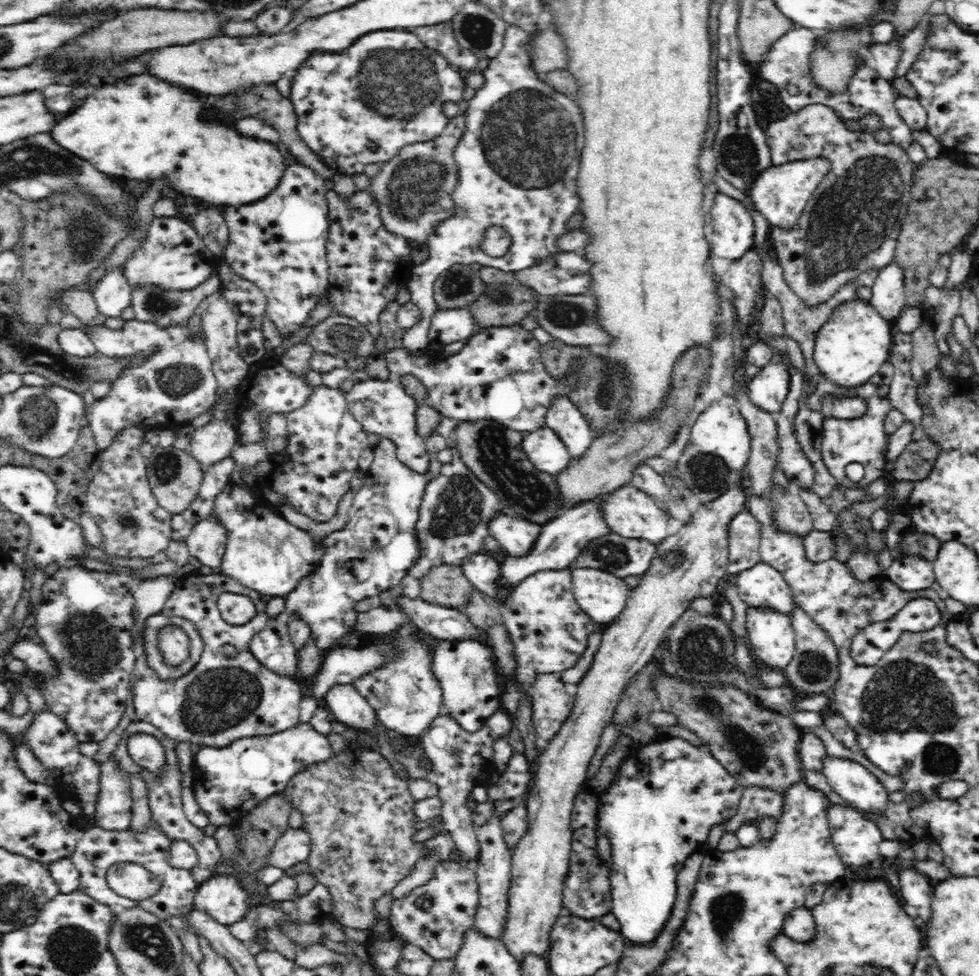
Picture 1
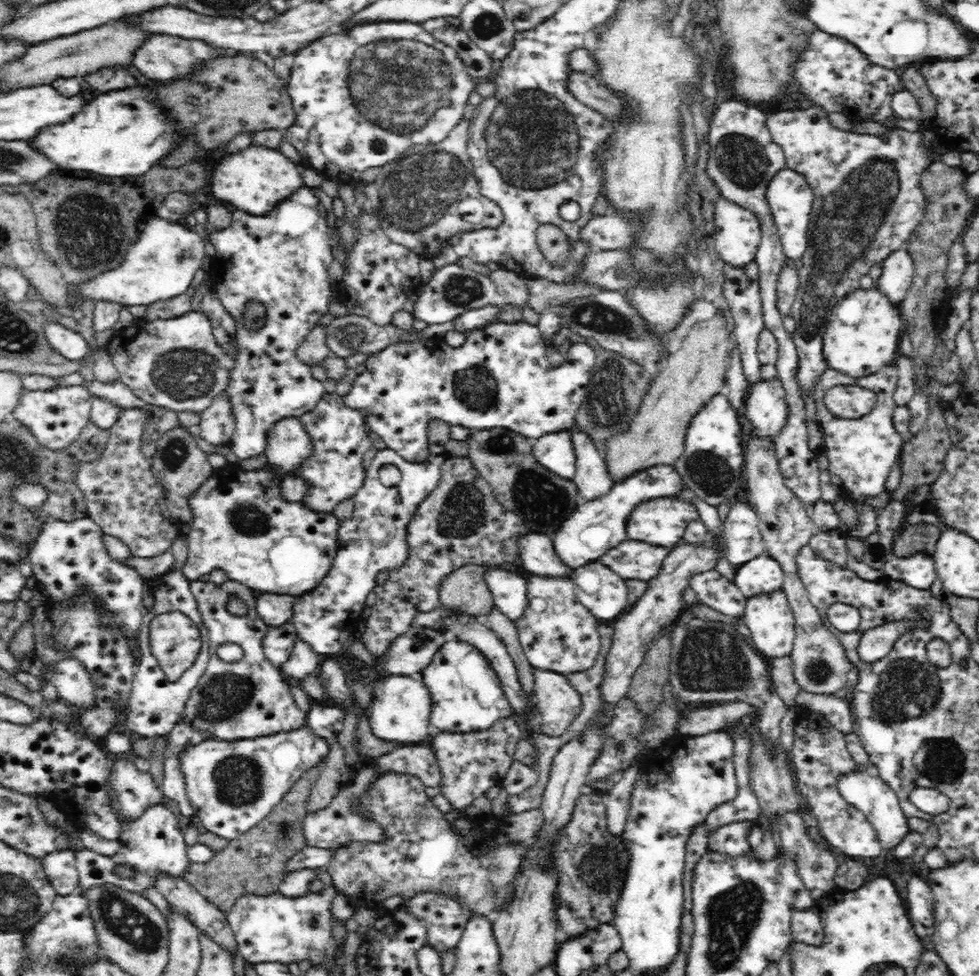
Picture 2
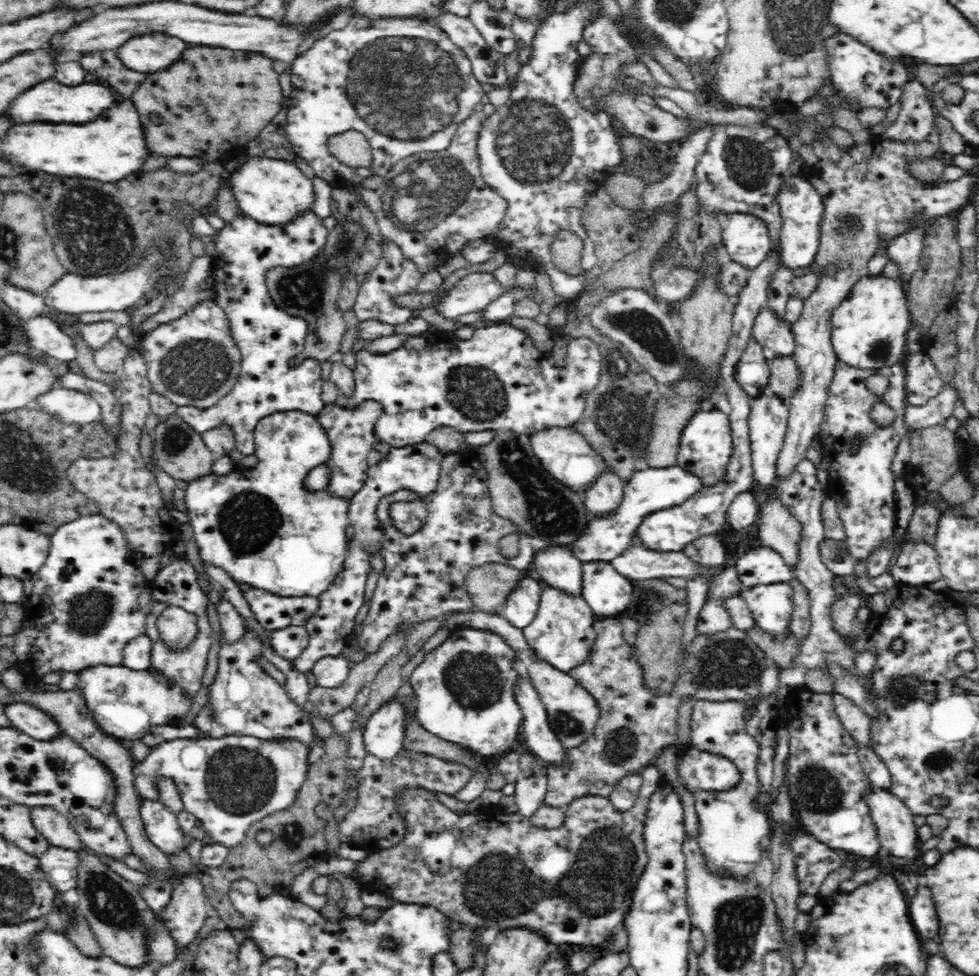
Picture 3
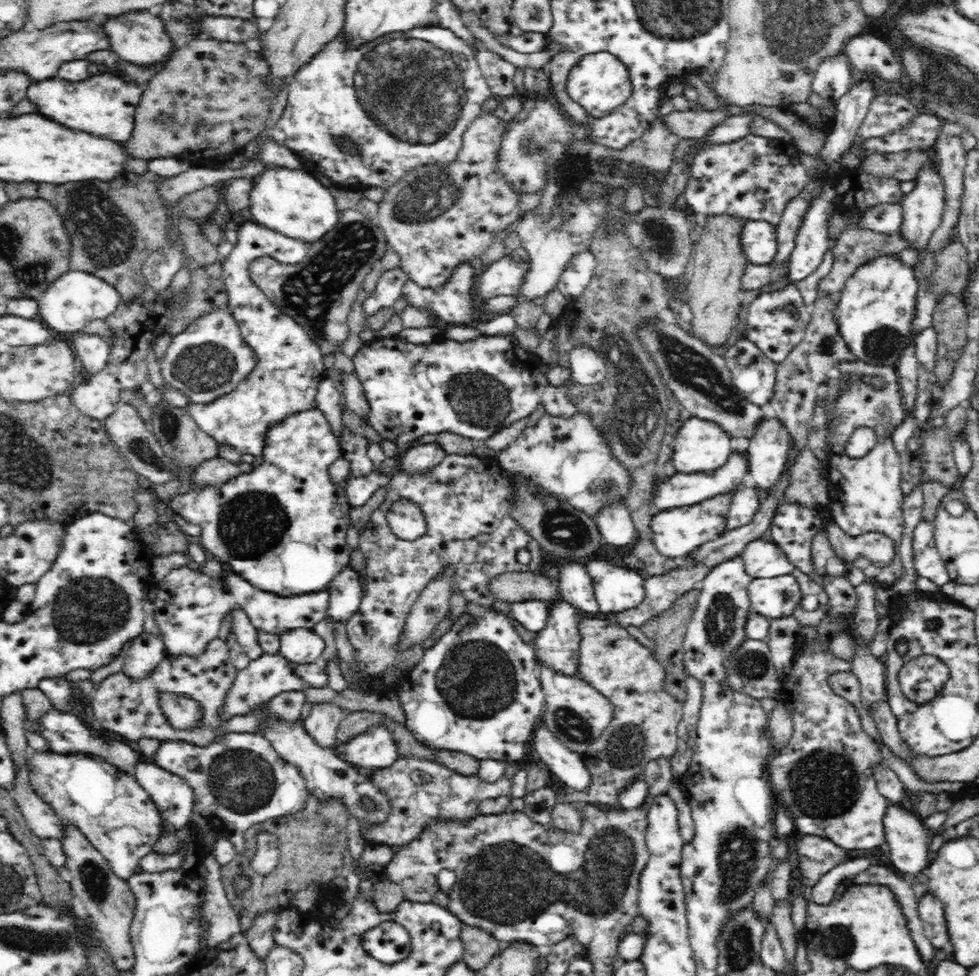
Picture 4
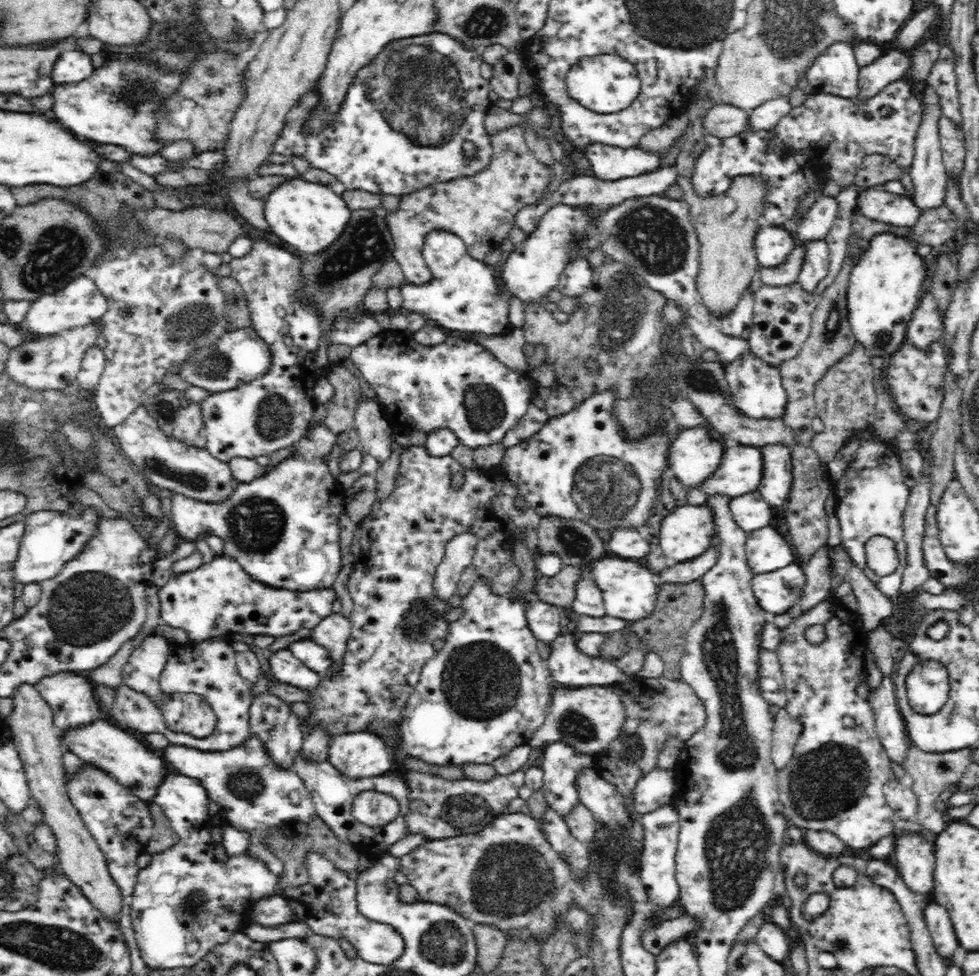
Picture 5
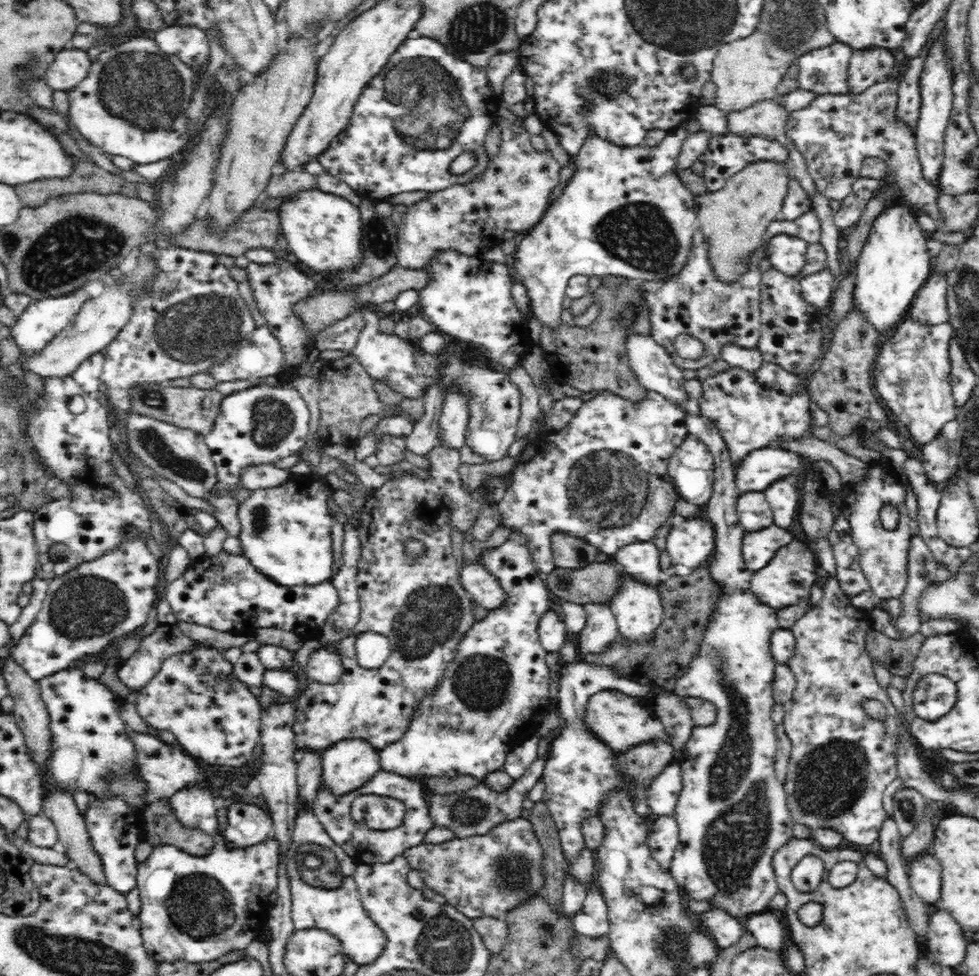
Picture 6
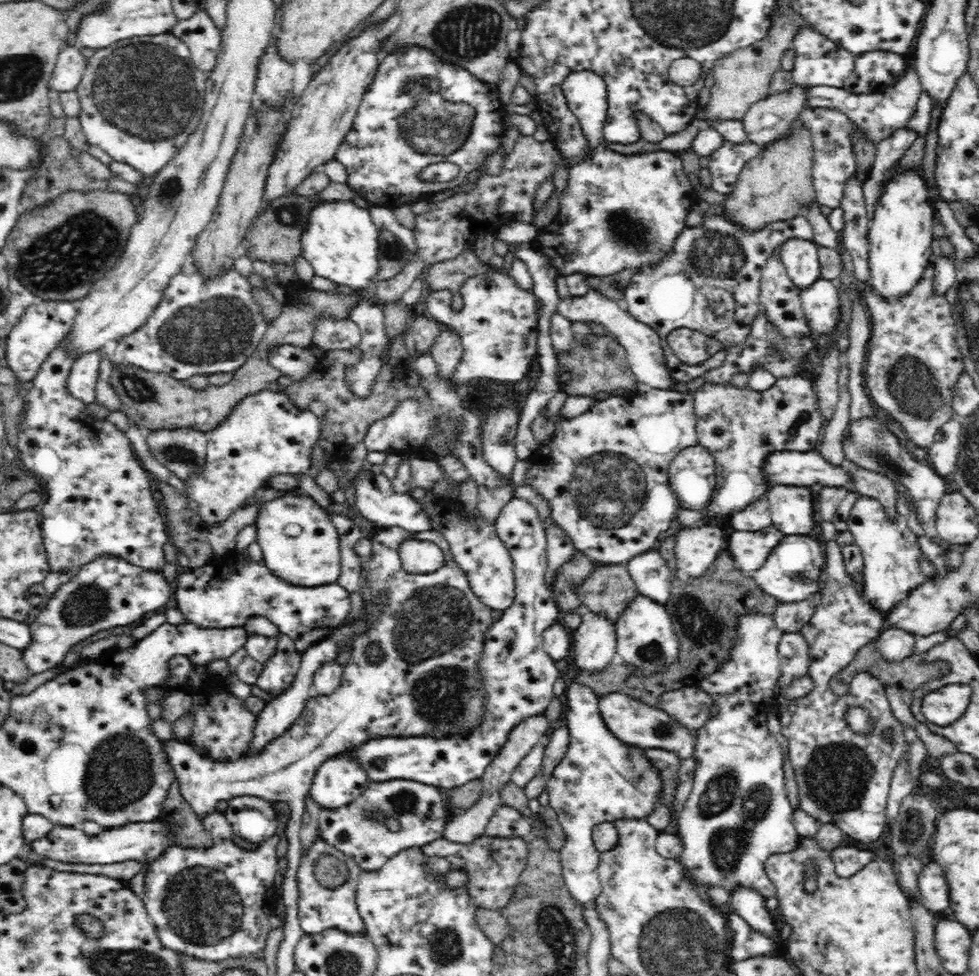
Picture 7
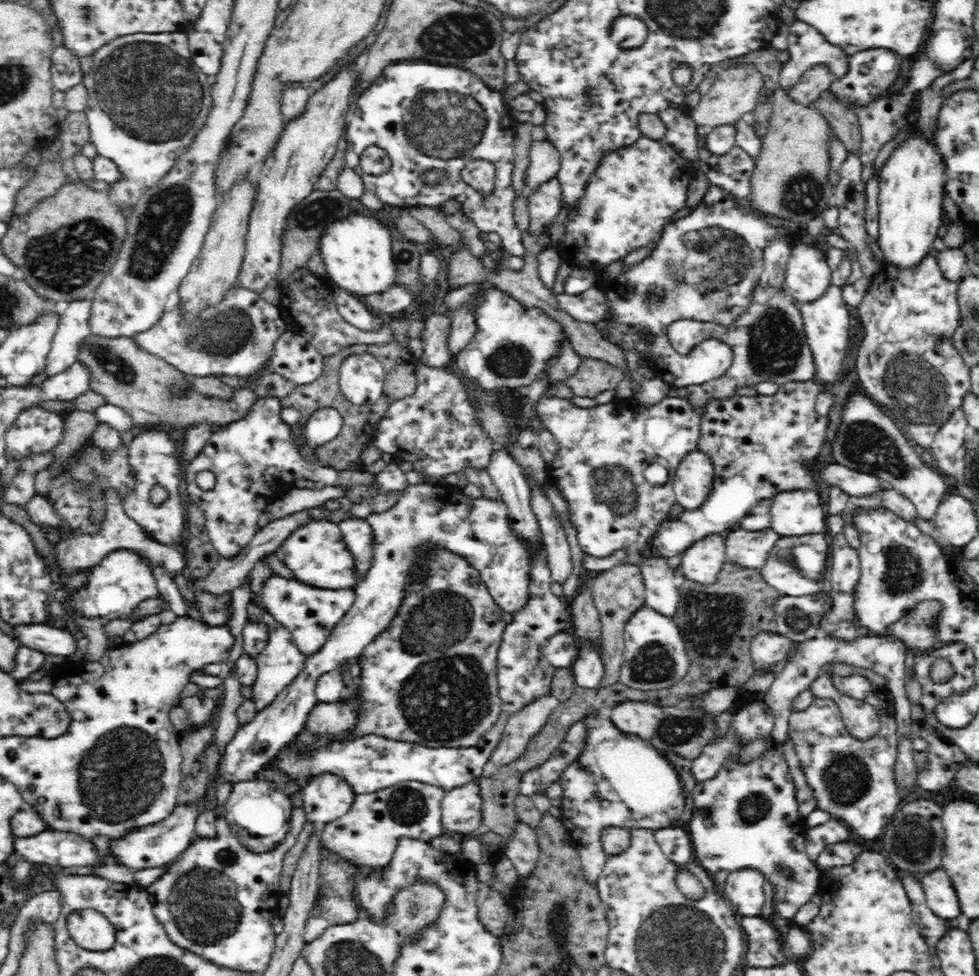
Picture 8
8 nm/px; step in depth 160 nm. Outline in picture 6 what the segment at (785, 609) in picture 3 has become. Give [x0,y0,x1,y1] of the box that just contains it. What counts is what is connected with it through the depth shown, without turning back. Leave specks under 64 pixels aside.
[750,539,819,609]

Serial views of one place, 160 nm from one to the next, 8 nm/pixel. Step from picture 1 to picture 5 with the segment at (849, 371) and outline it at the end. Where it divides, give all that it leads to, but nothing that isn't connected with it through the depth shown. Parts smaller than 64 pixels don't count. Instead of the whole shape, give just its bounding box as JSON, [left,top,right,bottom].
[848,232,929,358]

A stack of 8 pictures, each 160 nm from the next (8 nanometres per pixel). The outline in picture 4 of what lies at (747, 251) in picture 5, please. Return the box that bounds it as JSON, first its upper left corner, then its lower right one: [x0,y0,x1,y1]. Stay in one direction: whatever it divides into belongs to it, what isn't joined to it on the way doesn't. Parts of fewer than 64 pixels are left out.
[685,214,750,349]

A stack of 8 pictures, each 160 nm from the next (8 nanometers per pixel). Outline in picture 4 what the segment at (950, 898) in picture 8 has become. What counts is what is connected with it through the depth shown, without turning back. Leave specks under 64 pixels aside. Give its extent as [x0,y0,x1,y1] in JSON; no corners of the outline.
[884,803,930,874]

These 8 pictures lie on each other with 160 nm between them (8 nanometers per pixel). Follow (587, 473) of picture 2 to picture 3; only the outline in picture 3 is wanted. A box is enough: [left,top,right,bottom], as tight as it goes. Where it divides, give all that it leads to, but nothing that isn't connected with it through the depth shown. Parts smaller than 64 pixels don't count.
[582,466,624,518]

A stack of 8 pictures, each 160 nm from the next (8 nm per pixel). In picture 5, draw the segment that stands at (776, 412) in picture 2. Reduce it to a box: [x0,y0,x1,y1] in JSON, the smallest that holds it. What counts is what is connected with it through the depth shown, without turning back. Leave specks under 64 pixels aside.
[758,444,794,510]

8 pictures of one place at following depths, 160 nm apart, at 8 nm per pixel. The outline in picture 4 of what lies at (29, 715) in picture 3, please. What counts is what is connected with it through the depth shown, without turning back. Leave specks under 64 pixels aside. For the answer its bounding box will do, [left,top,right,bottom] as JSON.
[38,705,140,775]

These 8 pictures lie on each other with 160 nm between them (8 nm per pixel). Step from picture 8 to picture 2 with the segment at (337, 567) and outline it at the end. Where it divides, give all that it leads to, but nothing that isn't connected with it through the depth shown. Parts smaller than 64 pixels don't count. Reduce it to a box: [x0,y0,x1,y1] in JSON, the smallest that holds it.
[180,417,339,597]

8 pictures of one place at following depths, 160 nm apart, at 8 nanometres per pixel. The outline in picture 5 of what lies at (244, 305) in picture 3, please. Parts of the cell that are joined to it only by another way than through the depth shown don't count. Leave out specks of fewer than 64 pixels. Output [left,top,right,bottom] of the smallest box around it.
[204,238,323,464]

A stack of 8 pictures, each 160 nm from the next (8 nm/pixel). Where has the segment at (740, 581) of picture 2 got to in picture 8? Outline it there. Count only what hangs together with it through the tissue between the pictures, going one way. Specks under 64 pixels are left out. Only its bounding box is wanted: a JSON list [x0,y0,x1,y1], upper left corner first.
[724,529,781,569]

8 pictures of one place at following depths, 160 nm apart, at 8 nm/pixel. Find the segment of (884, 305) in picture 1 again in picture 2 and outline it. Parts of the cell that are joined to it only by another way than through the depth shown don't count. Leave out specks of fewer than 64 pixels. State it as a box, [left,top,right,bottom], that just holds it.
[873,248,915,307]

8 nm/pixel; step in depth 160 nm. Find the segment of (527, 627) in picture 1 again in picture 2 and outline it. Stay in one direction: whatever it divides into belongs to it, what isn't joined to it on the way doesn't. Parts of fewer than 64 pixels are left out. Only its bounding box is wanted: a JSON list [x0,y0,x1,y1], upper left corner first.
[514,574,600,675]

